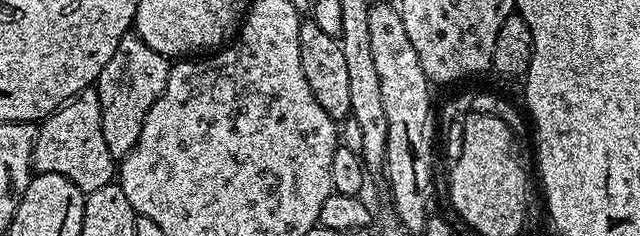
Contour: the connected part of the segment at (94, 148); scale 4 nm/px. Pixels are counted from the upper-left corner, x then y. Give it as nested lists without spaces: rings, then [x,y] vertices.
[[[95,88],[84,89],[67,105],[55,109],[39,122],[32,148],[32,167],[36,173],[57,173],[70,179],[70,183],[77,185],[85,195],[113,184],[118,161],[110,155],[110,147],[106,147],[106,138],[102,135],[100,100]]]

